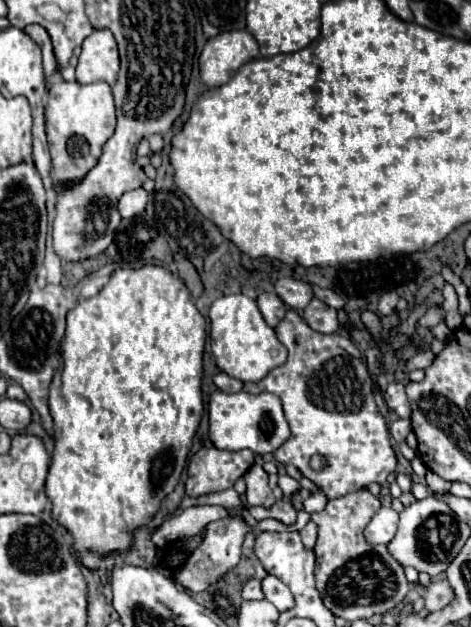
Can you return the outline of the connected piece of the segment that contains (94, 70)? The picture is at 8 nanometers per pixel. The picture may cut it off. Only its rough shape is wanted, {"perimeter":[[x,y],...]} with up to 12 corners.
{"perimeter":[[111,31],[81,45],[77,81],[113,85],[119,53]]}

